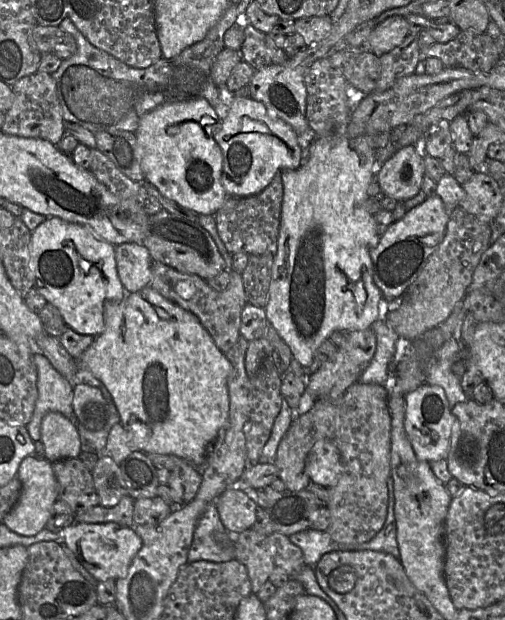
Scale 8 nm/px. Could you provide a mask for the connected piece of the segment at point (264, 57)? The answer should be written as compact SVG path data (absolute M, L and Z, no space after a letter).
M244 21L244 35L241 56L254 69L283 64L289 59L284 48L274 46L267 34L258 31L246 21Z

